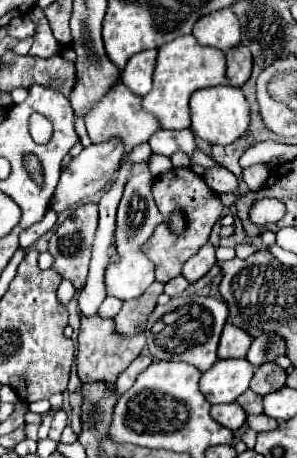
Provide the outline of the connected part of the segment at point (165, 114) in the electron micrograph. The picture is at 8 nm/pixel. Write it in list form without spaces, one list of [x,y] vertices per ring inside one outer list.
[[[191,34],[179,36],[159,48],[157,64],[153,72],[153,90],[143,96],[143,110],[153,114],[161,128],[183,130],[189,128],[189,96],[207,86],[219,86],[225,82],[225,54],[217,48],[201,46]]]

